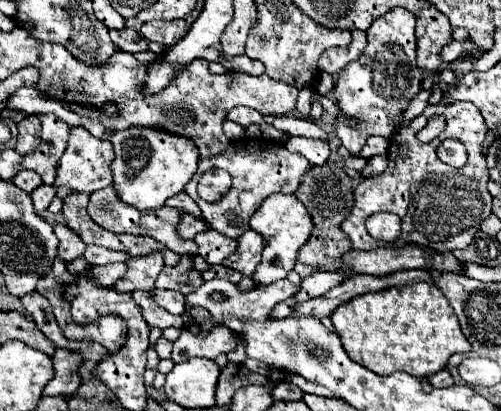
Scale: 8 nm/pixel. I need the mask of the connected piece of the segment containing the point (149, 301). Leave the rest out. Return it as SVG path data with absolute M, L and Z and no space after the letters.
M134 291L134 301L136 305L140 307L146 323L150 327L160 327L160 329L166 329L166 327L178 327L182 329L184 327L184 321L182 321L182 315L172 315L168 313L166 309L162 309L148 291Z

